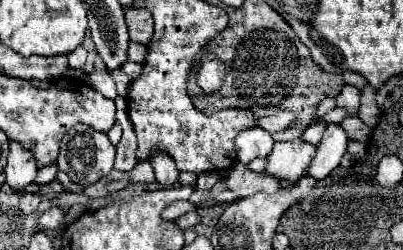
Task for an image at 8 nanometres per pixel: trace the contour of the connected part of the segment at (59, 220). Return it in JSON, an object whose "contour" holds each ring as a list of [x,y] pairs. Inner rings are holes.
{"contour":[[[51,207],[39,217],[39,229],[63,229],[65,225],[65,209]]]}

